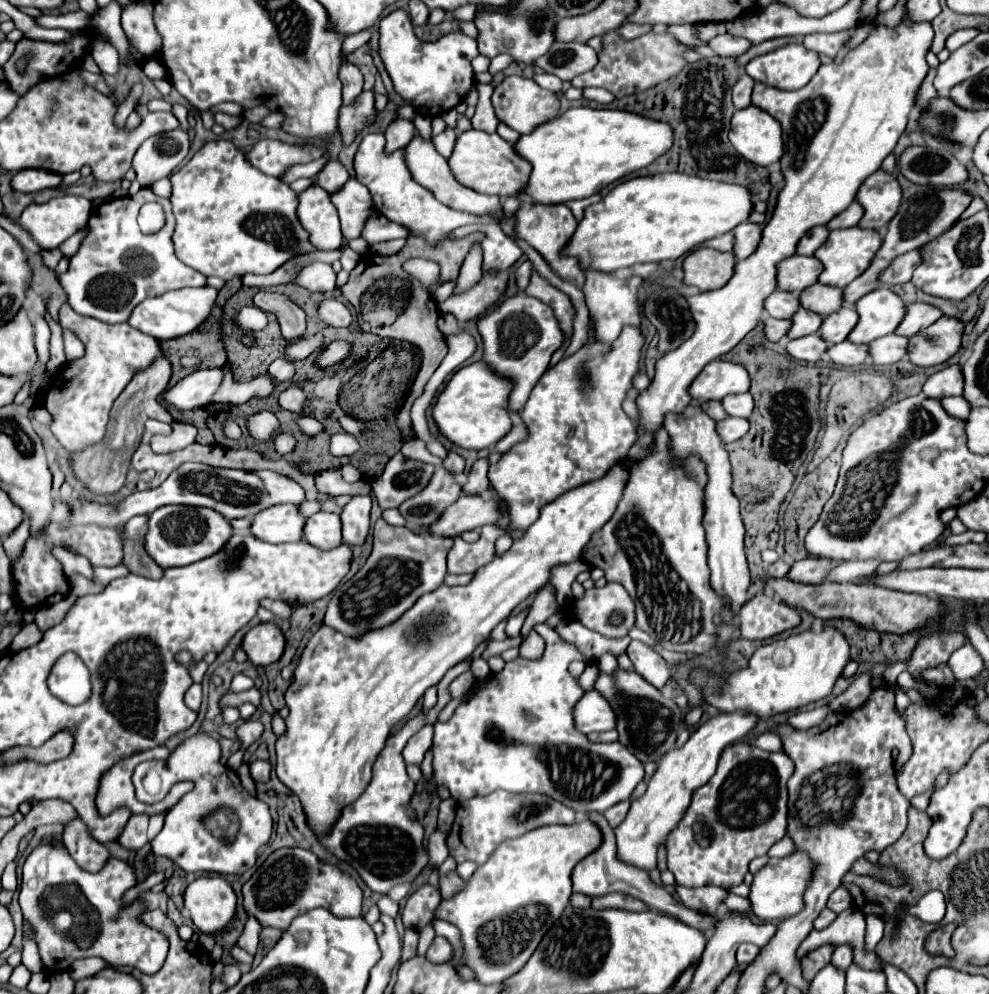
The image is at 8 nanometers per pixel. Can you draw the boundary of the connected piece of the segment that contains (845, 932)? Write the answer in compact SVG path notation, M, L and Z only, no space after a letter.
M846 909L826 929L822 929L822 931L814 929L804 939L804 943L800 945L798 957L804 957L808 951L812 951L812 949L816 949L816 947L820 947L824 943L848 945L848 947L854 949L854 957L862 960L862 969L866 969L868 953L870 953L870 957L874 957L874 955L872 955L872 951L864 949L864 935L866 935L864 915L860 915L860 911L856 911L856 909Z

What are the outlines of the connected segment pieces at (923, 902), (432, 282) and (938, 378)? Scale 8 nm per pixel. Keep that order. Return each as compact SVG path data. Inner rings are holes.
M938 890L926 893L922 899L913 906L903 906L899 915L904 912L911 915L920 915L920 920L927 923L939 923L946 912L944 895Z
M410 259L408 263L404 263L404 269L412 275L412 277L416 277L416 279L420 279L426 287L428 287L428 291L430 293L434 293L436 289L438 289L438 273L440 273L440 267L434 263L434 261L430 261L430 259Z
M950 365L950 367L934 373L932 377L928 377L922 391L930 399L942 399L942 397L950 397L950 395L962 395L962 387L964 387L964 383L960 377L960 365Z

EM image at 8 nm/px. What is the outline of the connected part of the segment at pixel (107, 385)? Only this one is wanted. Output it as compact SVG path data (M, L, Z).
M64 303L60 309L60 325L70 327L82 339L86 345L86 355L66 365L64 371L52 381L46 391L44 407L54 417L50 427L62 447L70 453L78 453L104 439L112 403L138 371L144 371L156 357L162 355L162 347L158 339L144 335L128 323L108 325L98 319L84 317L76 313L68 303Z

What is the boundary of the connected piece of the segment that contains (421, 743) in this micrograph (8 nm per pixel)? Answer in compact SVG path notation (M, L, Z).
M424 725L404 747L402 757L407 765L420 765L424 759L424 753L428 751L428 745L432 745L432 737L434 737L434 727L432 725Z

